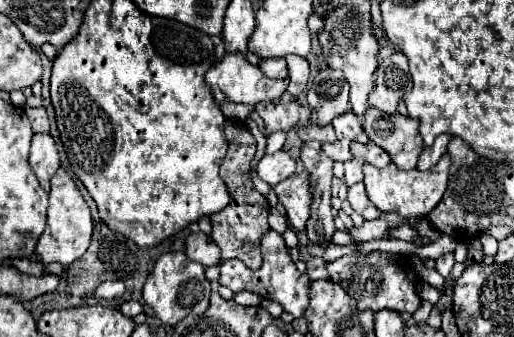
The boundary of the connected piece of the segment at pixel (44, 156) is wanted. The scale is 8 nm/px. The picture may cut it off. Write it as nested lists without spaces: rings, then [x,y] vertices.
[[[34,134],[30,148],[30,166],[36,172],[42,188],[50,192],[50,178],[60,166],[58,150],[50,134]]]

